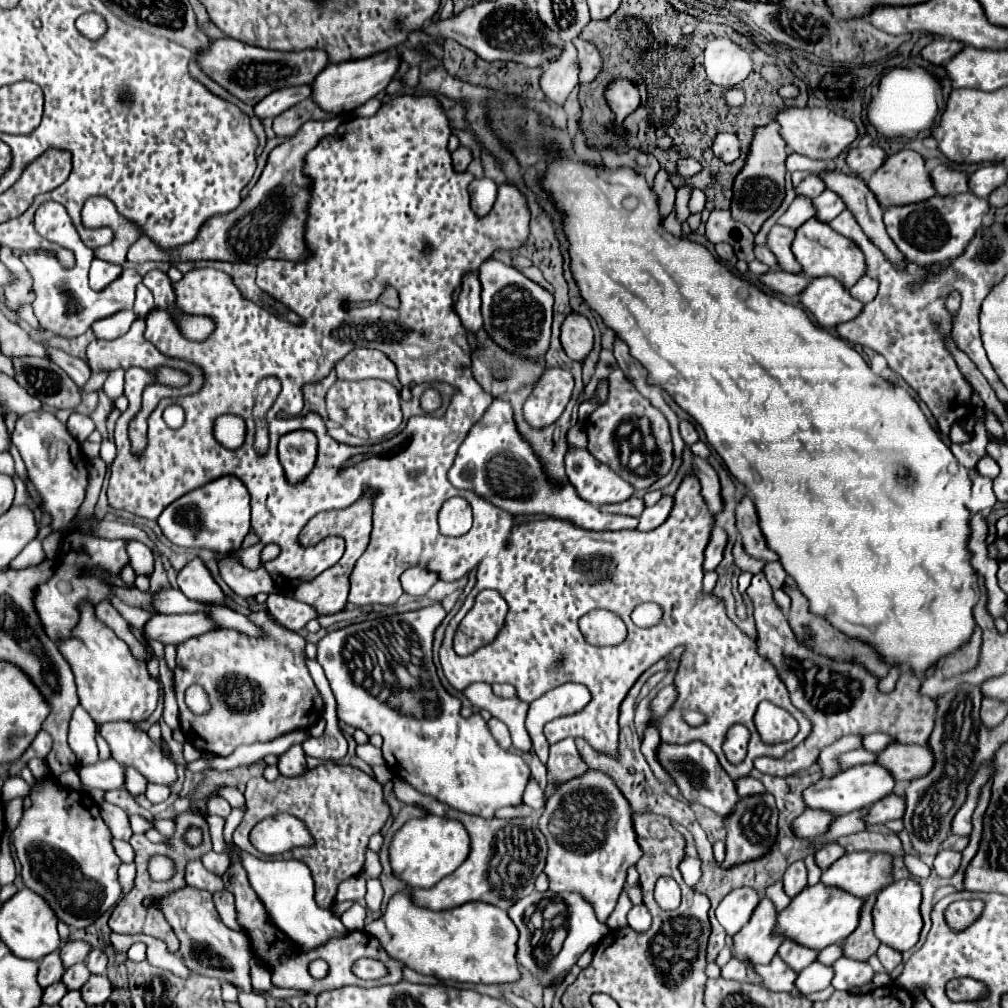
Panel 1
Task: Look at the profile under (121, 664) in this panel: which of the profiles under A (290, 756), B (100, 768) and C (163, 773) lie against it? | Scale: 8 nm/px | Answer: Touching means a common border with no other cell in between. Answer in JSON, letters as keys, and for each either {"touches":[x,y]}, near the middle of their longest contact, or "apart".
{"A":"apart","B":"apart","C":{"touches":[116,720]}}

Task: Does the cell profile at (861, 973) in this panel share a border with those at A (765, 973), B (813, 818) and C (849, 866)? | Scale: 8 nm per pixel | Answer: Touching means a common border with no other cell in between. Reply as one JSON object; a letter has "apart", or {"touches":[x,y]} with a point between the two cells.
{"A":"apart","B":"apart","C":"apart"}

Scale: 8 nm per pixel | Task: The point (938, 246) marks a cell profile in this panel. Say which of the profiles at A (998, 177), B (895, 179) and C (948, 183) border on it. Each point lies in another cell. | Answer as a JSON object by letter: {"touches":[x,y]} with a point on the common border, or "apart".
{"A":{"touches":[977,195]},"B":{"touches":[909,204]},"C":{"touches":[952,194]}}

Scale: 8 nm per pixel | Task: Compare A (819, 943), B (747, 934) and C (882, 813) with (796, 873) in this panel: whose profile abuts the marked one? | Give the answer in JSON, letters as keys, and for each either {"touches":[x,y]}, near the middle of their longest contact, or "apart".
{"A":{"touches":[798,892]},"B":"apart","C":"apart"}

